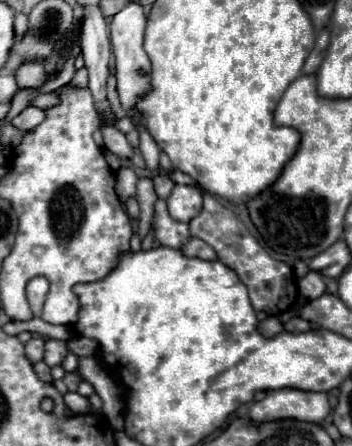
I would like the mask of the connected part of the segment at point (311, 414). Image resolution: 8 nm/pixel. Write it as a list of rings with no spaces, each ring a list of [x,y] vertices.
[[[283,388],[269,390],[261,402],[253,402],[248,418],[253,424],[287,418],[321,424],[327,418],[327,414],[329,414],[327,394]]]

